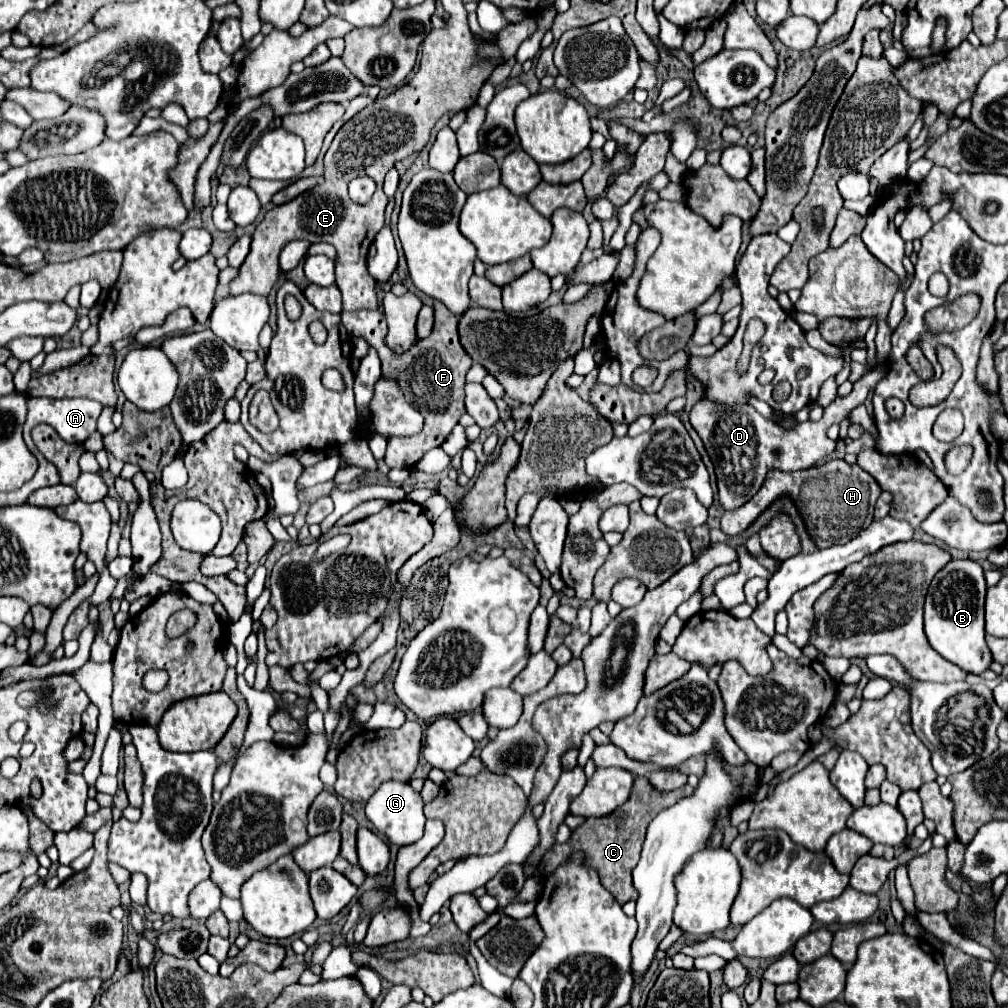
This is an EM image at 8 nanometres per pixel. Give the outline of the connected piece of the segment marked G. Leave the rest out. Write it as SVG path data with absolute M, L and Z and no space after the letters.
M390 780L390 782L384 782L372 794L372 798L366 804L366 816L378 828L378 832L382 832L392 844L408 846L408 844L420 840L424 834L426 818L424 818L422 808L424 808L424 802L422 802L420 792L416 792L408 782Z

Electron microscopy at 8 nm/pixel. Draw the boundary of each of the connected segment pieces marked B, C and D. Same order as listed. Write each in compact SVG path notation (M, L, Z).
M950 560L932 578L924 602L924 632L930 646L970 674L980 674L992 664L992 654L984 640L984 598L986 580L982 566L974 560Z
M636 776L630 798L620 808L610 812L608 816L586 818L586 822L580 828L572 830L572 836L570 836L568 842L556 844L556 846L552 846L552 850L548 850L548 856L544 856L544 860L540 864L540 872L542 874L544 872L552 874L564 860L568 860L568 856L574 850L582 850L588 856L588 864L600 874L602 886L616 898L616 902L620 906L624 906L630 900L636 900L638 896L634 892L630 872L632 872L634 864L638 864L638 856L640 856L640 850L642 850L642 840L646 836L648 824L662 808L668 808L668 806L676 804L682 796L688 796L690 792L692 792L690 784L686 784L682 788L676 788L672 792L660 792L648 782L648 778Z
M880 364L878 370L854 382L854 388L848 396L836 396L836 400L824 408L824 416L818 422L802 422L790 430L764 418L750 404L730 406L730 404L712 402L708 398L698 400L690 412L690 424L702 438L706 452L710 454L710 460L714 464L720 506L724 510L736 510L738 506L746 504L758 492L770 468L778 468L782 472L806 470L812 468L822 458L830 456L836 448L836 442L826 436L826 430L832 424L838 424L844 418L848 418L848 414L866 400L868 392L874 390L874 384L884 374L886 374L886 364Z

